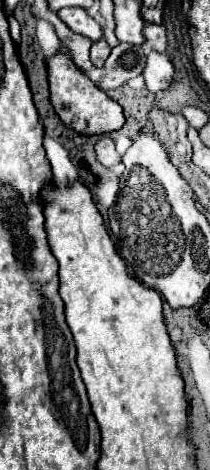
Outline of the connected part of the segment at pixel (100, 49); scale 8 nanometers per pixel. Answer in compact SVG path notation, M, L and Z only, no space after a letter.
M105 39L95 41L93 47L91 47L91 61L93 61L93 65L95 67L103 67L105 61L107 61L107 57L109 57L109 53L111 53L111 47L107 47Z

